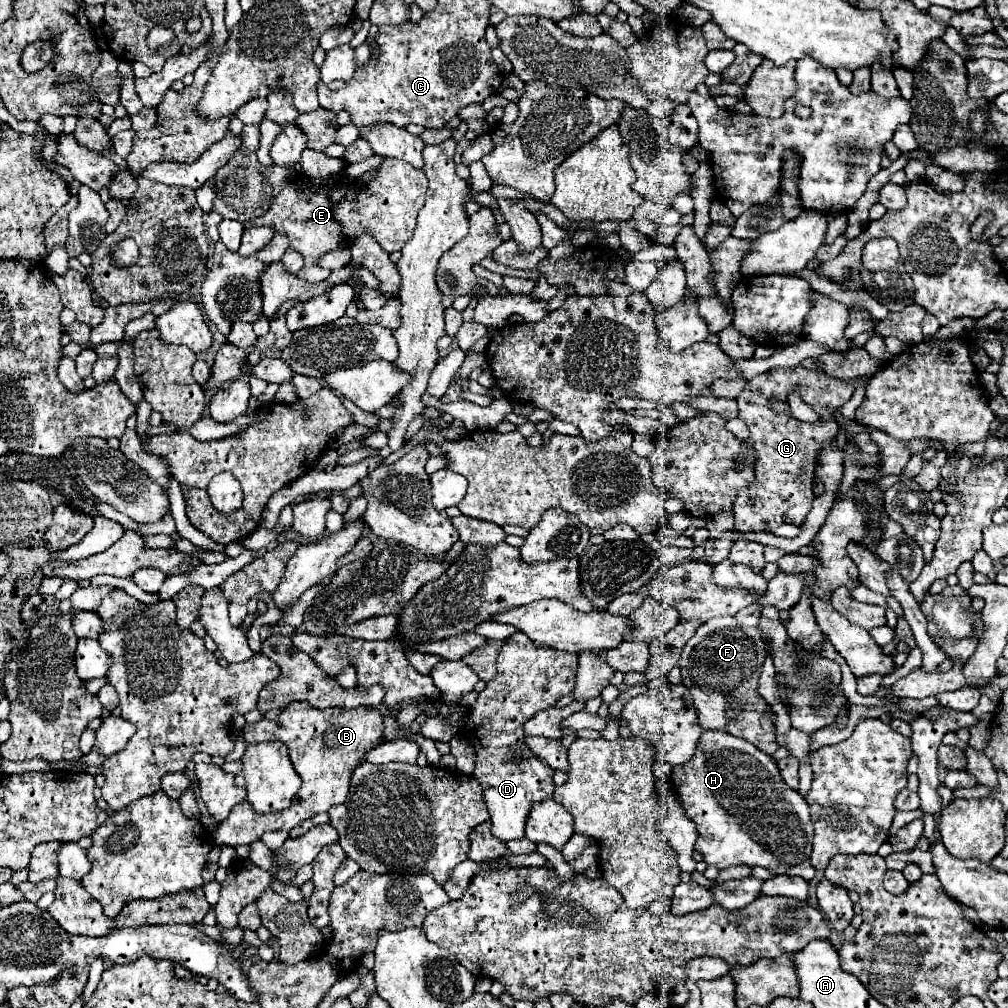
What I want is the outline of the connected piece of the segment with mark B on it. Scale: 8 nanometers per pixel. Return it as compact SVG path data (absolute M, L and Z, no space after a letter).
M292 701L282 709L282 713L272 721L258 721L244 729L246 743L252 741L284 741L292 765L302 779L302 787L296 793L290 809L282 813L254 813L248 801L236 805L230 811L230 817L222 821L214 833L214 841L218 845L250 845L252 841L260 839L266 831L290 831L302 825L306 819L326 813L332 805L346 801L350 791L350 777L358 765L362 765L364 755L372 747L374 741L382 739L384 725L382 715L376 709L358 707L358 709L316 709L304 701Z

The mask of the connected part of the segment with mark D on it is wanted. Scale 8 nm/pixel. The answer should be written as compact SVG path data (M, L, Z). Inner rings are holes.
M514 633L498 653L498 675L486 685L474 707L470 707L466 723L474 725L466 725L466 729L470 735L476 735L470 739L476 749L476 769L472 775L478 777L484 789L492 835L500 841L524 839L532 805L550 799L554 793L554 769L528 751L522 725L572 691L576 665L576 653L538 649L524 633Z

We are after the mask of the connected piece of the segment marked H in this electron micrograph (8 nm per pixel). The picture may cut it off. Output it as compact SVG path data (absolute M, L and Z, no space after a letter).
M704 731L694 757L680 767L672 767L672 781L678 797L682 799L686 815L696 825L696 851L704 855L704 861L708 865L714 865L718 869L734 865L760 865L772 869L776 875L798 875L806 881L814 877L816 871L810 865L810 841L814 827L806 799L782 781L778 767L770 755L762 753L742 739L730 737L730 733Z

